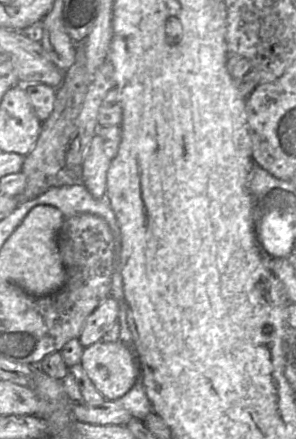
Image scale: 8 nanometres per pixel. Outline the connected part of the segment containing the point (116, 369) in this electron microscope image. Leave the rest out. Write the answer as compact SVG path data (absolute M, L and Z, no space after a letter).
M119 339L116 342L100 340L84 348L80 364L107 401L123 397L138 377L134 353Z

